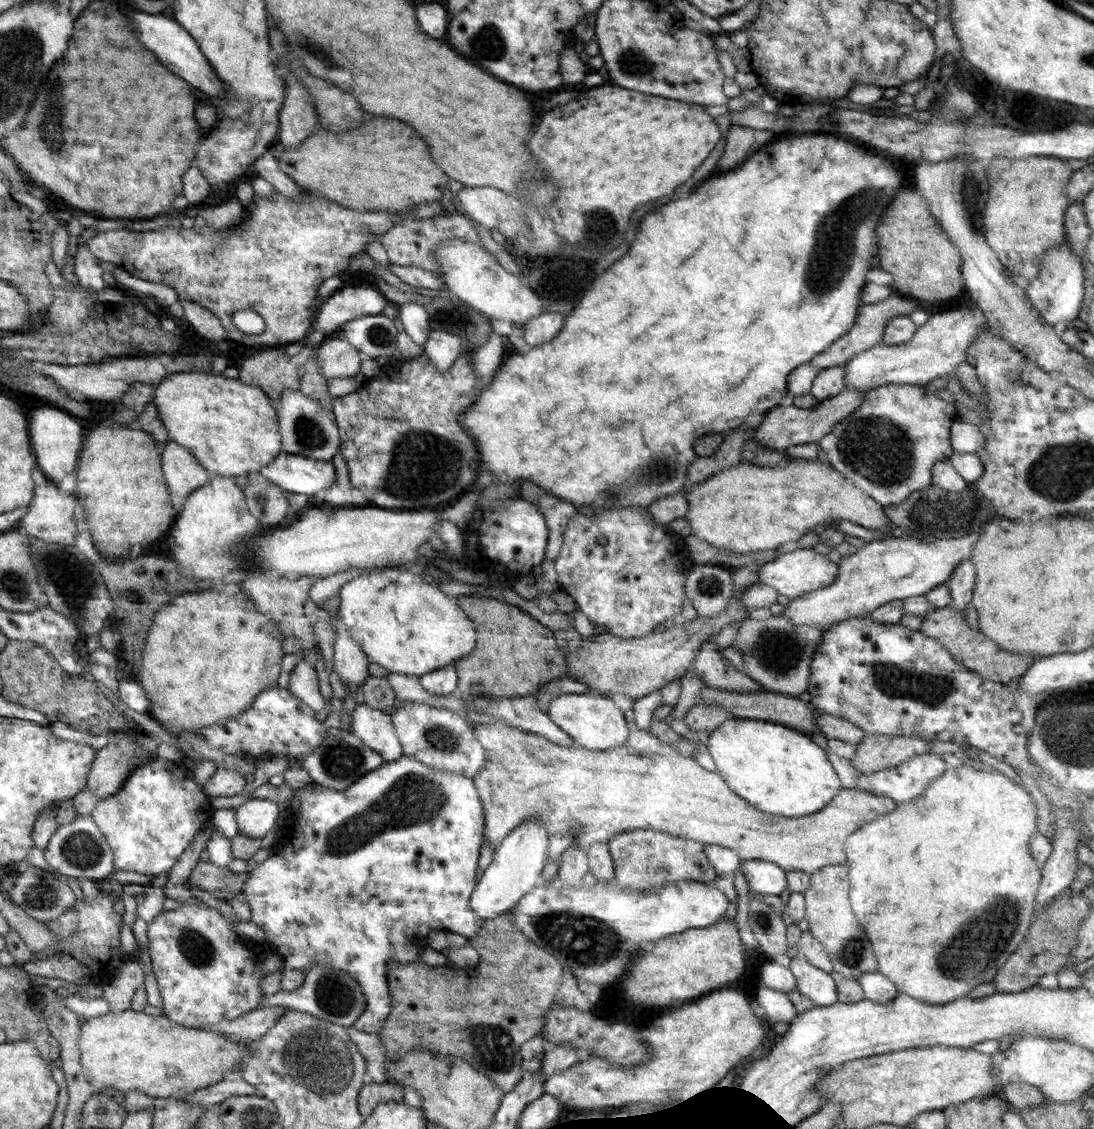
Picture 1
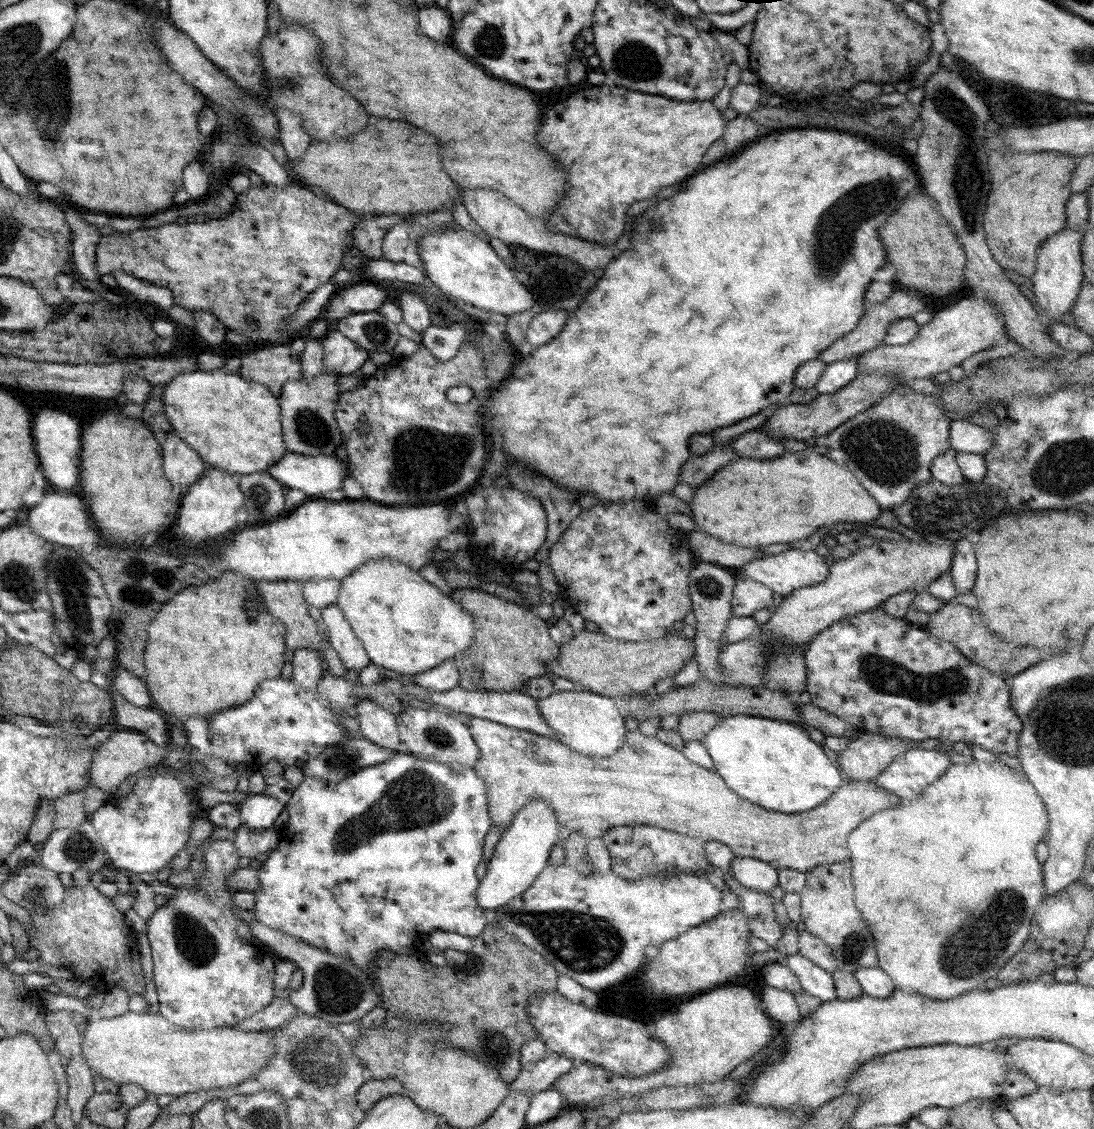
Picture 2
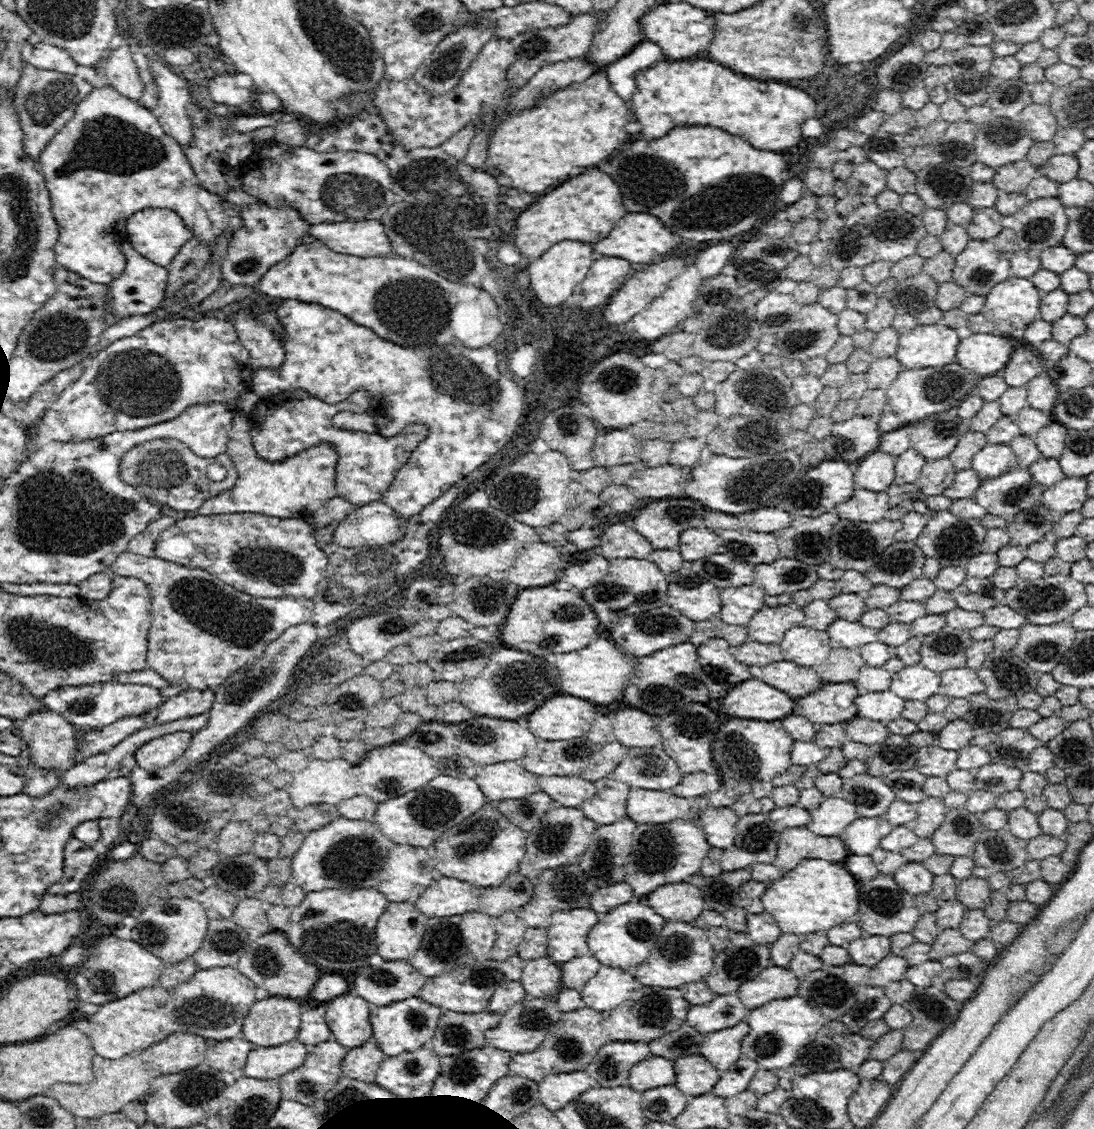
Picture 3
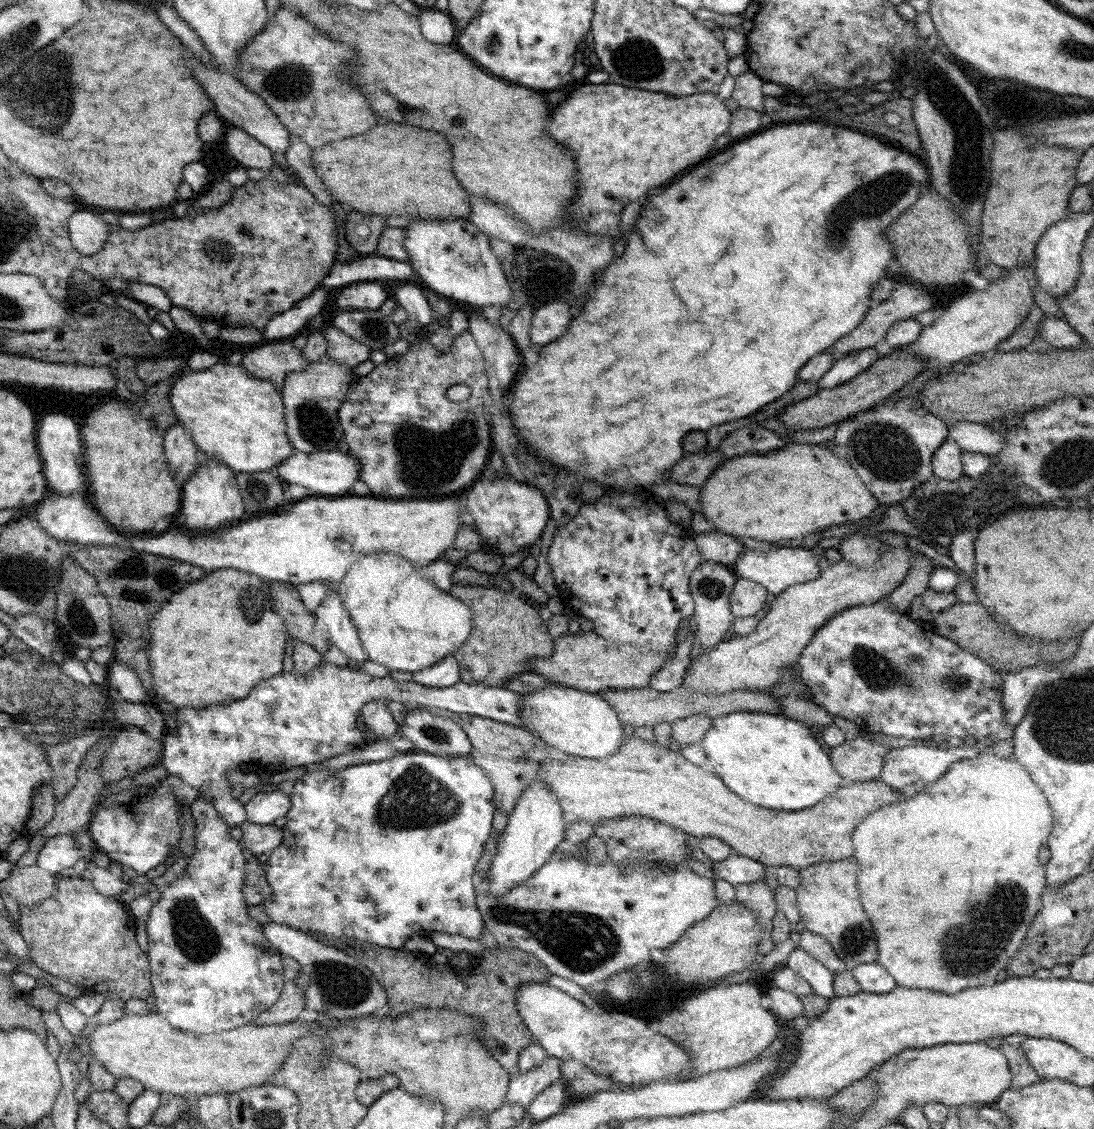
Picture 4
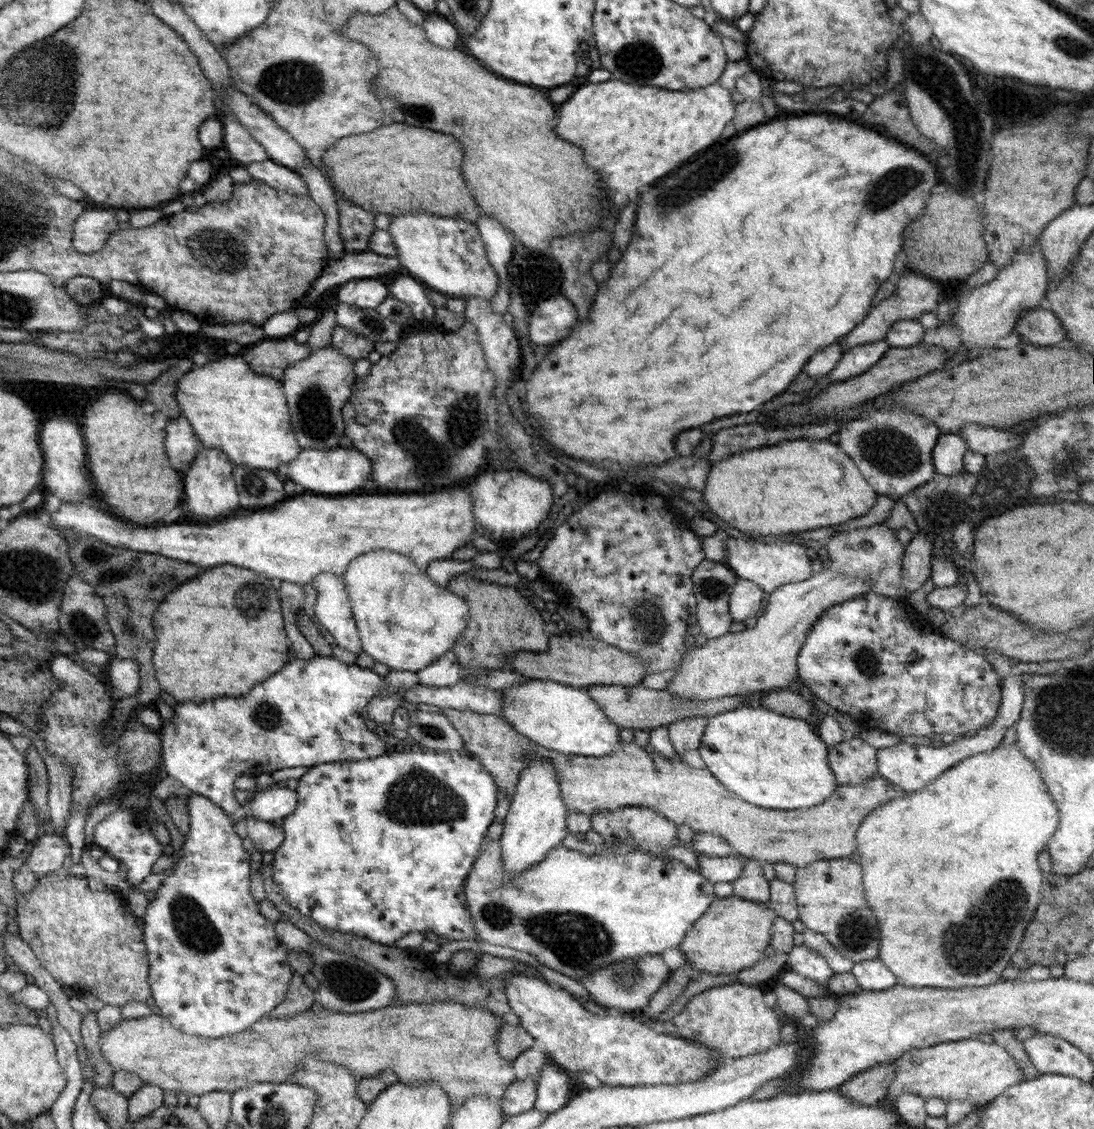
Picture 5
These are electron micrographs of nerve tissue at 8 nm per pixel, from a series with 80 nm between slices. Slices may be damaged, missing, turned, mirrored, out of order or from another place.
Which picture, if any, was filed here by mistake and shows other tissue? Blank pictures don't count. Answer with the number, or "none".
3

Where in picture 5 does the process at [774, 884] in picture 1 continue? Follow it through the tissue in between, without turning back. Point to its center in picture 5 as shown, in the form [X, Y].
[717, 870]

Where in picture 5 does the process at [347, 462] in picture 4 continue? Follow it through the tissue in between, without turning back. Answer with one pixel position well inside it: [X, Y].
[344, 470]

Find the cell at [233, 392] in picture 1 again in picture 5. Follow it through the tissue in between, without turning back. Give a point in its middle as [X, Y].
[231, 407]

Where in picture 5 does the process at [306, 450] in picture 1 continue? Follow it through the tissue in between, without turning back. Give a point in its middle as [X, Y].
[320, 386]

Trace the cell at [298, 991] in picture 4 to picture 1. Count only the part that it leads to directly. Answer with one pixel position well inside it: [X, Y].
[255, 1025]

